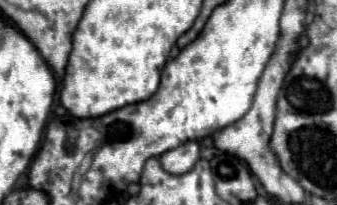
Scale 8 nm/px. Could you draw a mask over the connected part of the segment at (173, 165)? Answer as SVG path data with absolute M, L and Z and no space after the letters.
M185 142L179 148L173 148L159 156L159 162L165 172L169 174L185 174L193 168L193 164L199 158L199 144L197 142Z

